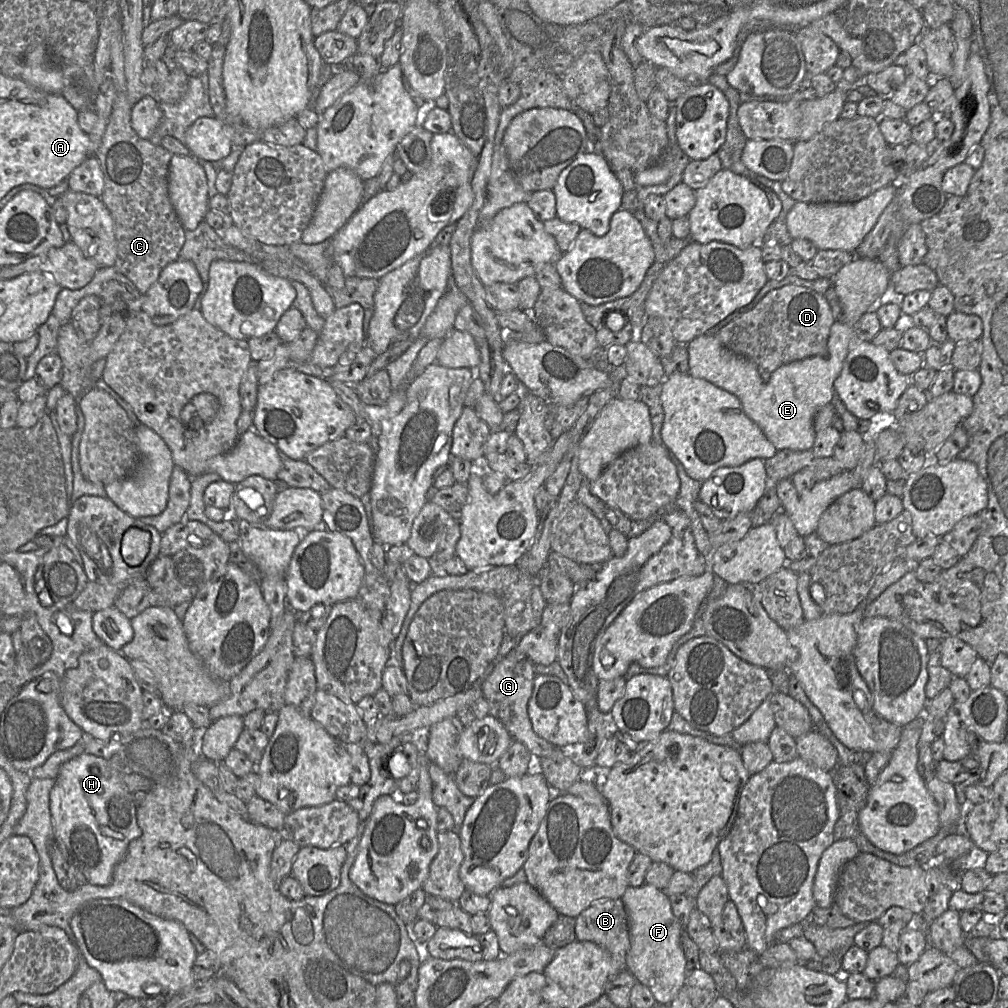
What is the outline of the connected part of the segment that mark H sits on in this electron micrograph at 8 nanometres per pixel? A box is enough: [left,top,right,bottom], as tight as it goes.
[50,752,142,886]

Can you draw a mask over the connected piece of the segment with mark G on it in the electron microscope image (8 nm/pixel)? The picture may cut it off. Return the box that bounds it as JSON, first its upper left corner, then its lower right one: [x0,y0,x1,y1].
[481,649,559,760]

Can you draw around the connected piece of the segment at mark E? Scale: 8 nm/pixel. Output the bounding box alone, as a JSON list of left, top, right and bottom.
[686,319,854,451]

